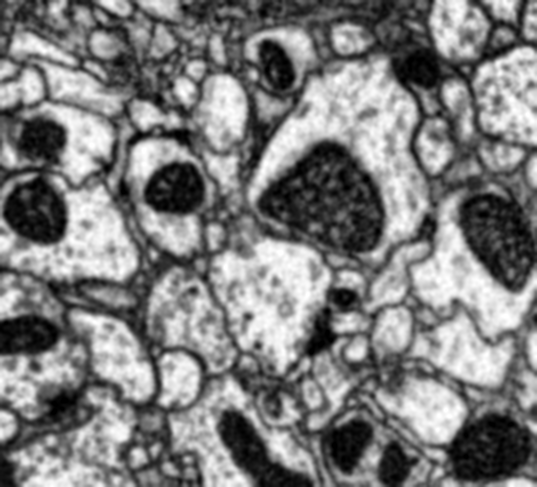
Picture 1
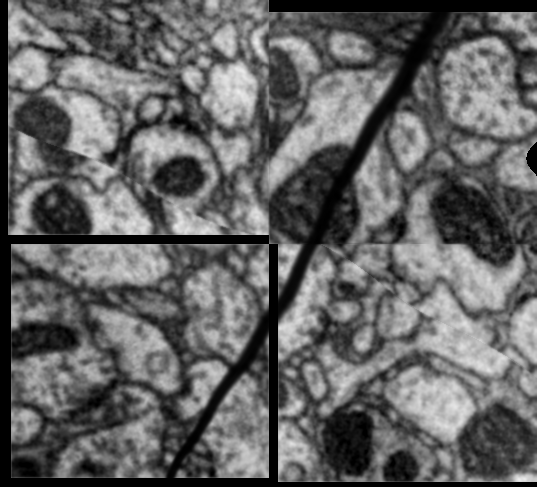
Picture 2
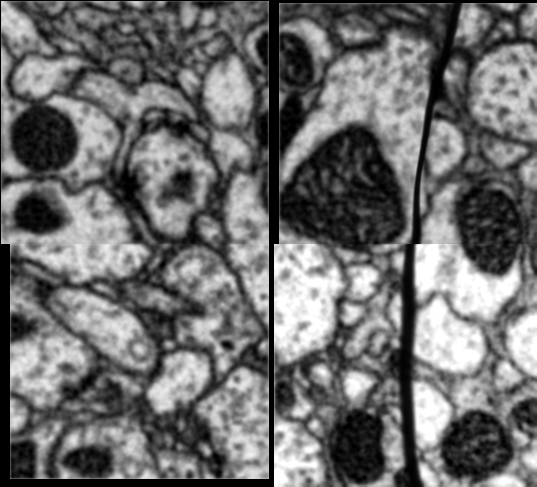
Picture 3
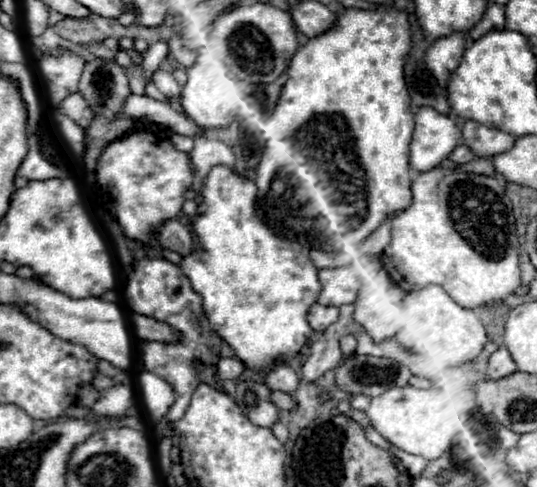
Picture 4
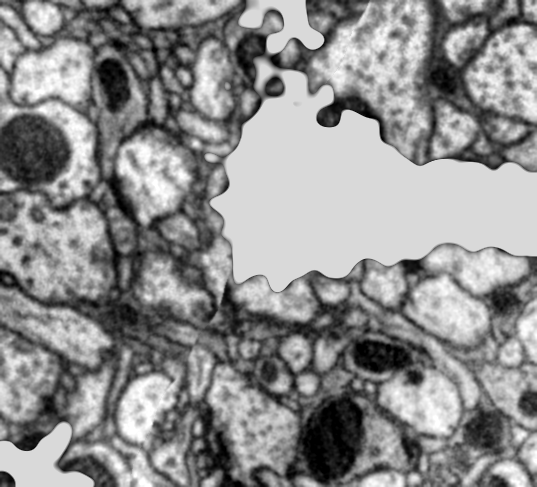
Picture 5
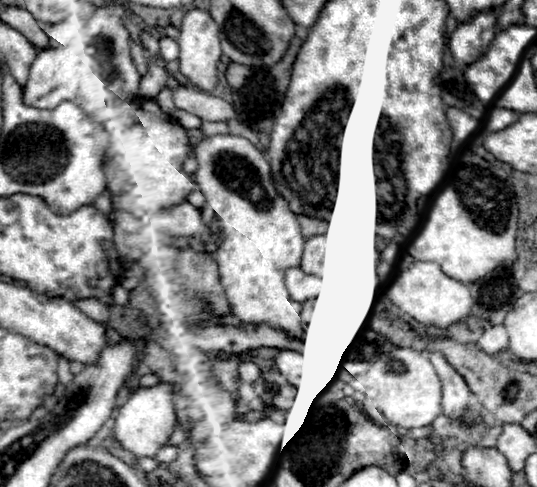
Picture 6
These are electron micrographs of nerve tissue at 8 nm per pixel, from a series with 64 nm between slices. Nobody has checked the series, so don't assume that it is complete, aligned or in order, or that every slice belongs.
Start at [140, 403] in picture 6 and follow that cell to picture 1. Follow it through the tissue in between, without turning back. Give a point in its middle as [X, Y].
[181, 375]

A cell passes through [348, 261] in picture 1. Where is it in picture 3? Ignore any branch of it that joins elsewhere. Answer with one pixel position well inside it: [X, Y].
[346, 255]

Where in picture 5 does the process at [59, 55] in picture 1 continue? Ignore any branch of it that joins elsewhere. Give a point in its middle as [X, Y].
[3, 41]

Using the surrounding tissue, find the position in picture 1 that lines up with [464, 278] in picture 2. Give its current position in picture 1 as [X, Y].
[477, 295]

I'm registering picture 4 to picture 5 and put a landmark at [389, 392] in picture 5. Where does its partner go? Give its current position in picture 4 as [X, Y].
[375, 413]

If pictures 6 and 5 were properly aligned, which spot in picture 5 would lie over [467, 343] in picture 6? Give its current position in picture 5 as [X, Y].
[479, 351]

